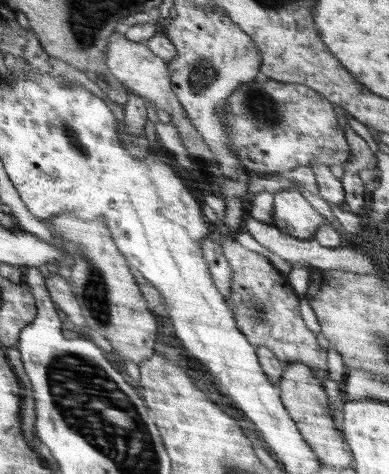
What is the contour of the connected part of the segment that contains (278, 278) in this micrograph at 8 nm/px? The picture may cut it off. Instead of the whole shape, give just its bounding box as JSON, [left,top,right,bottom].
[218,235,327,378]

